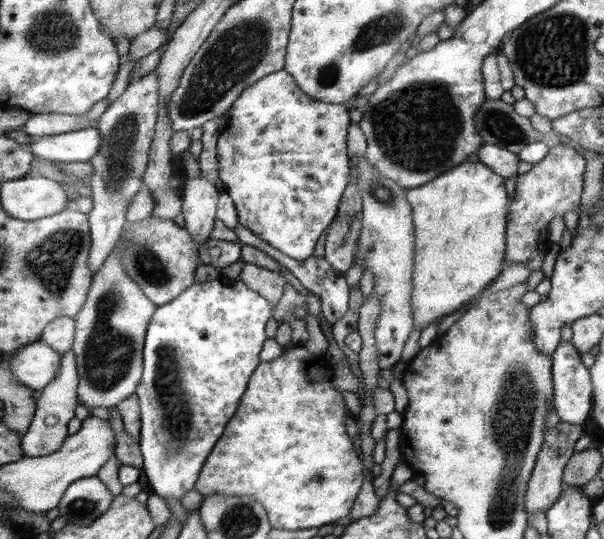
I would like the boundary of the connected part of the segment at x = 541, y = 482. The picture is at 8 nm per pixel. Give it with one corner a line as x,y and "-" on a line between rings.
561,422
550,433
545,433
545,443
537,456
536,466
533,468
532,478
529,480
529,486
525,492
525,508
529,514
540,514
541,512
546,514
547,510
552,508
552,505
558,502
562,496
564,491
562,482
564,467
575,452
576,441
583,435
583,426
566,423

